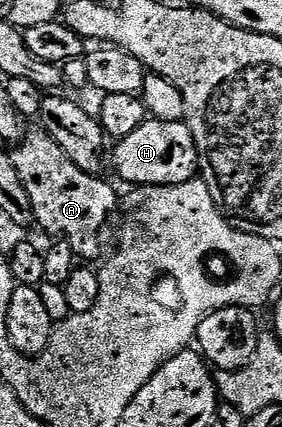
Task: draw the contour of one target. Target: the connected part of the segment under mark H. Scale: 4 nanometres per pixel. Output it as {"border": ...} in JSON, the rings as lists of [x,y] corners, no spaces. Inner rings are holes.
{"border":[[[148,117],[134,129],[133,133],[120,138],[115,147],[115,171],[127,183],[140,183],[146,189],[177,186],[196,178],[199,163],[201,167],[201,147],[195,144],[195,135],[178,119],[161,120]]]}

